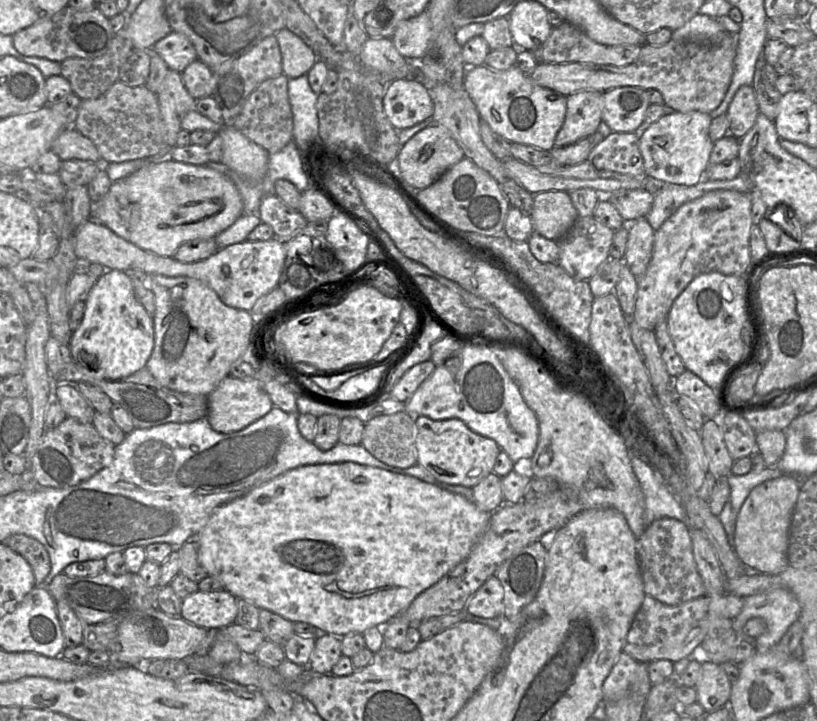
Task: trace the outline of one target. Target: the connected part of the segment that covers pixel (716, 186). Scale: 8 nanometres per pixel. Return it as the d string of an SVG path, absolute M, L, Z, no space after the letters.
M740 173L731 180L710 180L703 178L695 185L686 186L672 183L659 183L654 191L654 201L646 219L656 231L676 210L686 202L695 200L714 190L736 190L749 192L755 189L749 178Z

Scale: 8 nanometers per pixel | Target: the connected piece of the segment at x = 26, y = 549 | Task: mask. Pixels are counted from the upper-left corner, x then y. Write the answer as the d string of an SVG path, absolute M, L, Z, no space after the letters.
M24 534L11 535L2 543L27 561L35 577L35 586L43 586L50 572L50 558L45 547L36 539Z

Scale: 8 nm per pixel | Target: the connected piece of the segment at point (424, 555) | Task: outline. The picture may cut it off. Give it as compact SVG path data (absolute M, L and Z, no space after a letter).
M353 462L313 464L289 470L275 477L274 479L262 484L261 486L251 490L246 495L219 506L212 513L204 528L202 528L199 533L191 540L195 540L197 542L199 562L206 569L208 576L212 576L219 580L223 586L223 589L230 592L236 598L243 598L254 604L259 609L267 609L269 611L272 611L293 623L305 622L311 624L316 627L320 631L320 633L343 637L350 633L362 634L365 630L373 626L382 627L391 619L400 615L421 592L435 584L446 573L448 573L452 568L454 568L457 564L459 564L468 556L478 539L487 529L490 520L490 514L491 513L487 513L478 508L474 502L467 501L465 498L463 498L457 493L421 481L413 476L397 474L377 467L361 465Z

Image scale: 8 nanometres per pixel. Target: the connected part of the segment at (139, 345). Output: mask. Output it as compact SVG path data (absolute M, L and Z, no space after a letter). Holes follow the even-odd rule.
M107 270L96 280L95 284L93 285L92 289L90 290L85 300L85 311L84 311L82 322L78 327L78 329L73 332L68 347L70 348L71 355L74 361L77 361L79 364L83 365L84 367L90 368L91 366L93 366L94 371L97 372L99 377L102 377L103 379L112 380L112 381L121 380L123 378L126 378L134 374L140 369L146 367L147 362L154 348L154 321L153 321L153 316L147 313L145 308L141 305L141 303L137 299L132 281L127 272L120 271L120 270ZM82 353L86 353L92 358L91 365L89 365L88 362L83 361L81 359Z

